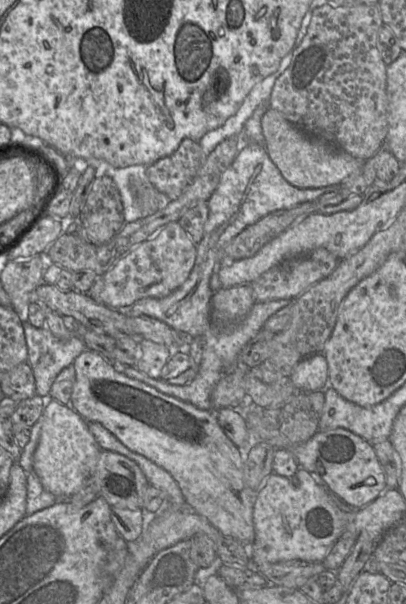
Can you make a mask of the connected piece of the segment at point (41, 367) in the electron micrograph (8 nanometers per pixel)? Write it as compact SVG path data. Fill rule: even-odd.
M21 318L20 320L24 329L24 335L28 349L28 358L26 363L31 367L35 378L36 395L40 396L45 401L50 398L50 389L56 377L63 369L73 364L74 360L86 350L86 346L82 338L76 334L73 334L68 340L60 340L56 338L45 326L42 328L36 328L29 322L23 322Z

